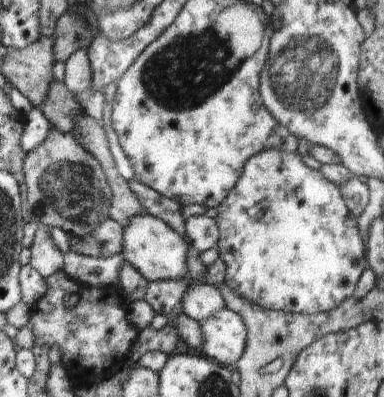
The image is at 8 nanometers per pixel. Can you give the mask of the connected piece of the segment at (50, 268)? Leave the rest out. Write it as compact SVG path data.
M39 223L33 241L29 247L29 264L34 267L44 278L56 271L63 270L64 256L52 240L48 228Z

